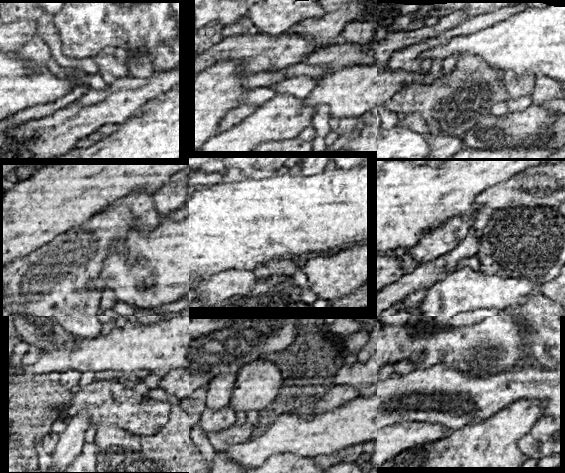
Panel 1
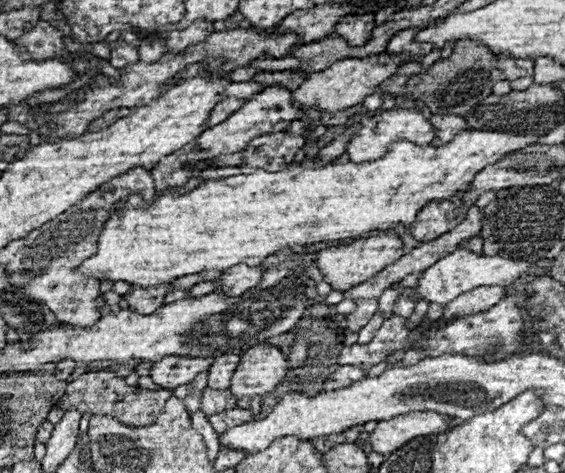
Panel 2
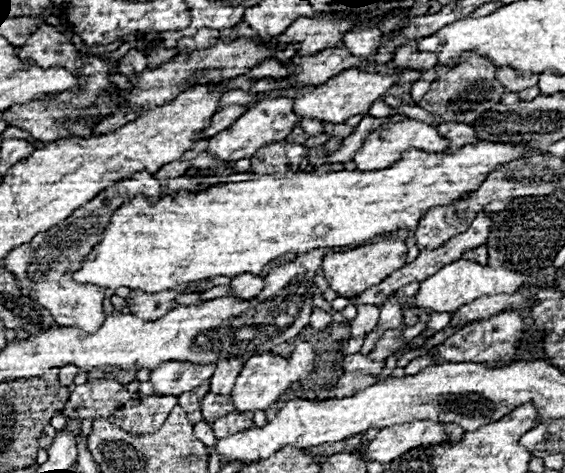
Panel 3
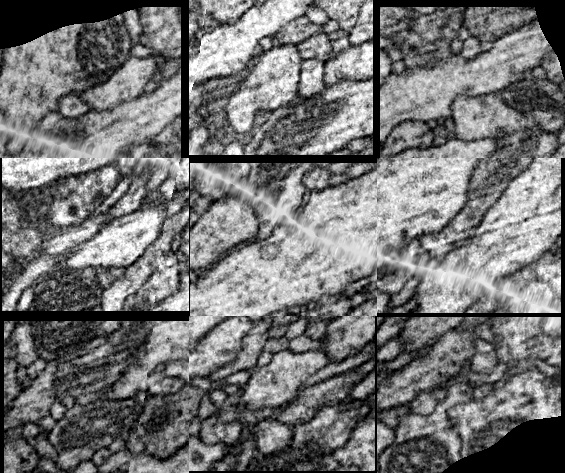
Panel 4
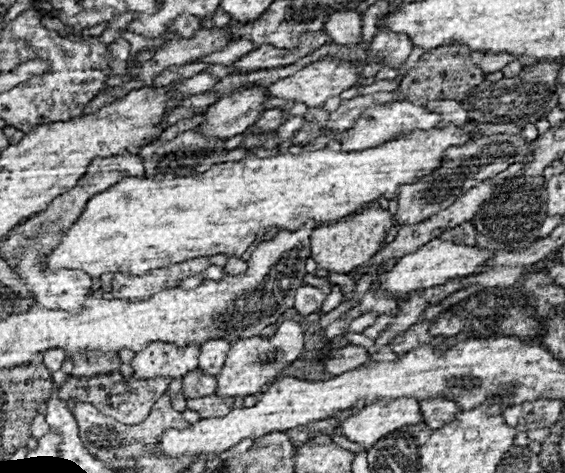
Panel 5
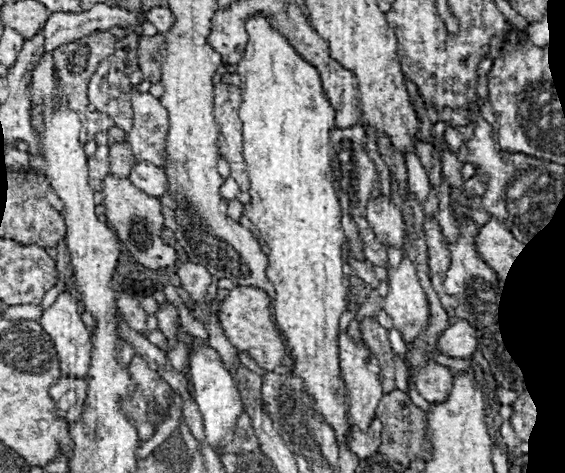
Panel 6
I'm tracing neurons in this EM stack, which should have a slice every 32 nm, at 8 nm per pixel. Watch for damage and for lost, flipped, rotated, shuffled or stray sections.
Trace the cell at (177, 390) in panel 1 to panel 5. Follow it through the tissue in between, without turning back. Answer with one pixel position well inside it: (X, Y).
(159, 361)

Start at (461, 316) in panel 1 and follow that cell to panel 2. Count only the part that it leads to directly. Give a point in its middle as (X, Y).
(478, 302)

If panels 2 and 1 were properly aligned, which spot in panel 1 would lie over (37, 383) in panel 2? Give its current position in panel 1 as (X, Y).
(43, 393)

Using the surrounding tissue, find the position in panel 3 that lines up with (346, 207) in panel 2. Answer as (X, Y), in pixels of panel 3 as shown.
(350, 215)

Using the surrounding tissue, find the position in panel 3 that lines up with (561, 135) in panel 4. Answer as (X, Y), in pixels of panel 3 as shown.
(2, 265)

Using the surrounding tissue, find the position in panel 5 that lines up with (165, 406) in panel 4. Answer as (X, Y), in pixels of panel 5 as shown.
(443, 87)

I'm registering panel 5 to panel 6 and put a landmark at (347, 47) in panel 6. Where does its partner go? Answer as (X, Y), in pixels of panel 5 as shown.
(64, 169)

